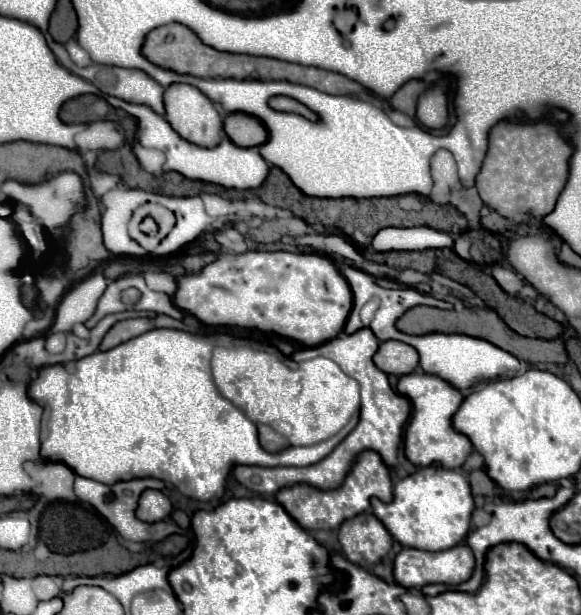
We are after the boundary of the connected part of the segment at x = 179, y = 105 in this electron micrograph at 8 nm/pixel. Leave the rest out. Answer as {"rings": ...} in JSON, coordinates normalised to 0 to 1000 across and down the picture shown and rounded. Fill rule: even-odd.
{"rings":[[[296,135],[282,148],[282,164],[286,164],[286,193],[293,203],[324,229],[348,236],[348,239],[368,239],[382,226],[382,193],[372,184],[365,164],[337,141],[320,138],[320,135]]]}

